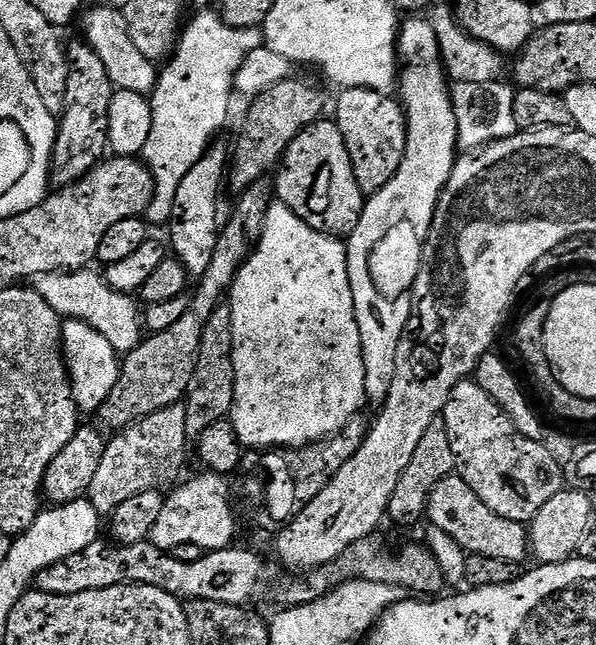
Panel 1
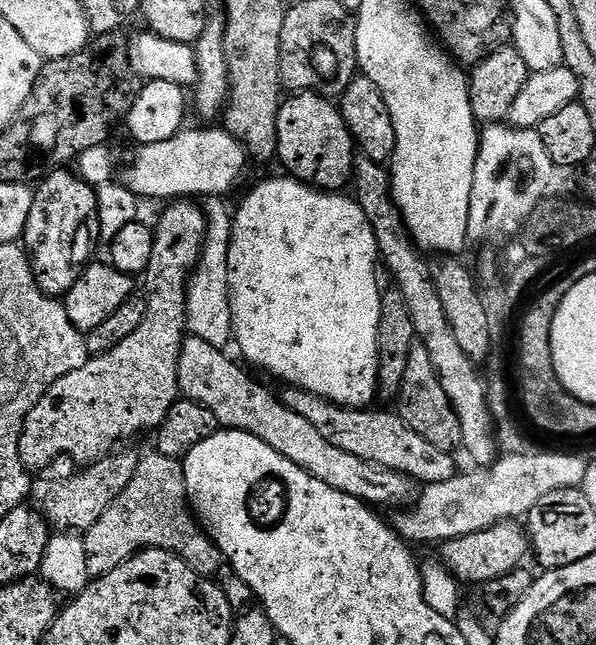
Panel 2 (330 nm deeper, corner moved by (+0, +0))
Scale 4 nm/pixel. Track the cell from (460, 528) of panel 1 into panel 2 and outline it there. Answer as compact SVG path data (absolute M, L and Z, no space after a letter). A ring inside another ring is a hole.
M291 386L283 390L282 403L285 407L306 418L306 422L310 422L310 426L314 426L314 430L318 430L318 434L322 434L322 438L330 442L330 446L338 446L338 450L346 450L346 454L354 454L354 458L400 472L421 485L446 482L457 476L455 455L424 441L422 436L414 433L400 420L395 411L372 412L373 410L341 408L312 392L302 392Z

